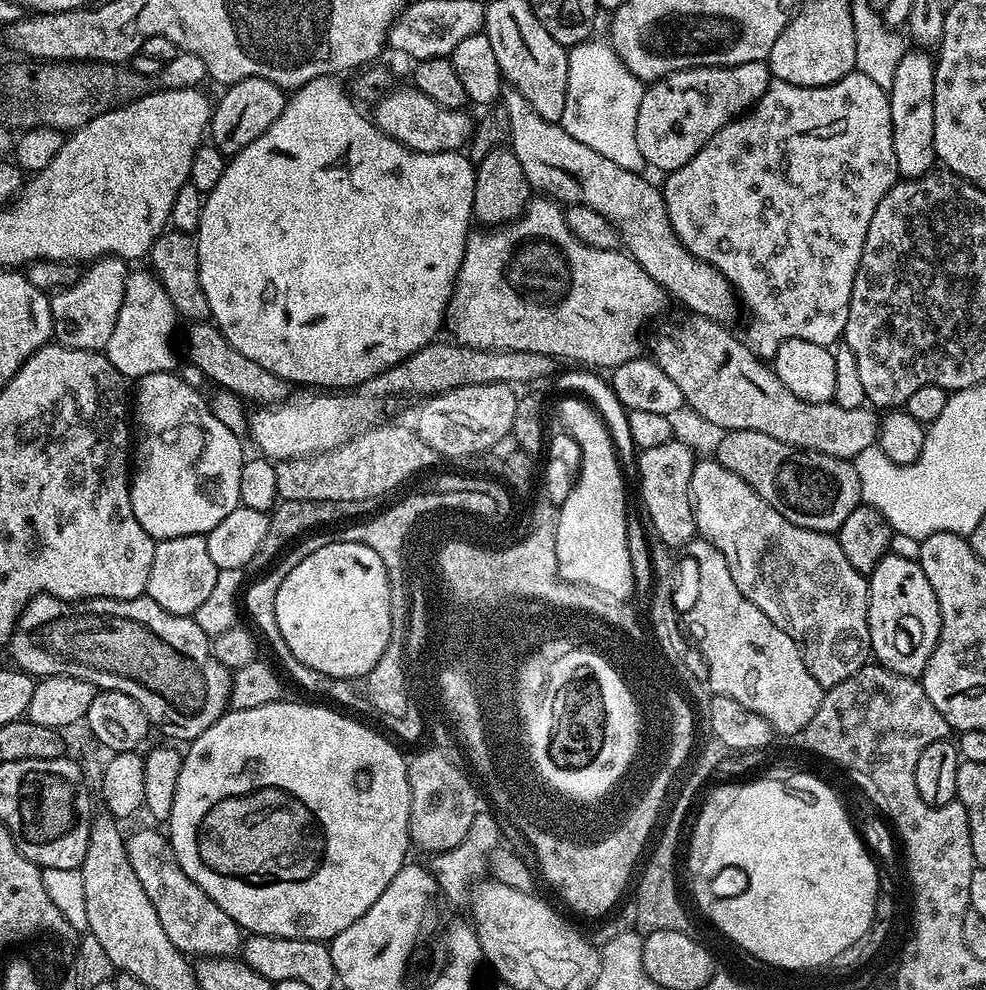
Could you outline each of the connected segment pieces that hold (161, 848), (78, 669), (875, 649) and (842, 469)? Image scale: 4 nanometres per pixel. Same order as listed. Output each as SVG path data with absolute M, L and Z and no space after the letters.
M140 828L133 836L127 837L126 843L130 866L134 866L134 874L138 874L138 882L142 882L146 898L154 902L154 910L158 910L158 922L162 922L166 938L170 938L176 949L189 958L235 957L242 948L242 930L234 918L230 918L230 914L226 914L226 910L209 898L188 877L186 870L182 870L171 839L161 829L160 832L156 828Z
M146 594L133 600L77 600L75 602L59 600L53 596L36 596L24 607L24 612L20 615L20 621L16 623L10 641L11 648L11 663L19 668L21 672L27 672L33 678L43 678L45 676L82 678L98 690L130 694L130 698L134 698L134 702L138 702L138 706L142 706L142 710L149 718L151 727L153 729L161 728L172 739L169 740L172 742L180 742L176 740L184 740L183 742L196 740L198 734L202 734L202 730L206 730L219 716L223 716L229 707L228 695L232 689L232 672L223 668L214 658L210 637L202 630L202 626L198 626L198 622L193 617L175 616L166 610L162 610L162 606L158 606L158 602L154 602Z
M885 554L868 576L871 655L894 674L920 678L940 637L942 614L934 586L930 586L920 563L913 557L892 555Z
M754 430L725 431L721 436L724 437L714 452L715 459L742 478L782 518L794 522L794 526L836 534L852 511L861 507L858 470L853 461L795 448Z

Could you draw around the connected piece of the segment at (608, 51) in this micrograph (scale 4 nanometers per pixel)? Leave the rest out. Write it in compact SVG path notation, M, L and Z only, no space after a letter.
M589 38L568 48L568 81L566 82L566 110L559 123L564 125L570 138L598 150L602 158L610 158L618 166L631 172L643 173L646 165L642 150L638 150L636 127L638 106L646 87L618 58L607 39Z

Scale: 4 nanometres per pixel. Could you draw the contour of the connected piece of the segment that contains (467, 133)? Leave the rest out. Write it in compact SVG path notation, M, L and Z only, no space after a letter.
M415 86L407 87L393 87L375 101L374 123L390 138L415 152L460 152L463 144L465 147L472 139L473 117L458 108L438 106L438 102L426 98Z

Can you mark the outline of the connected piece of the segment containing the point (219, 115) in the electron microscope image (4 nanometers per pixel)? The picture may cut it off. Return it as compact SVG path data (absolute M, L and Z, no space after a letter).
M246 78L237 84L227 85L223 89L224 97L215 101L210 121L210 142L225 157L231 158L250 142L254 142L282 114L286 103L285 89L279 88L266 78Z

